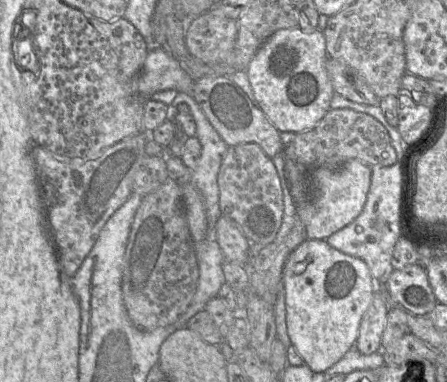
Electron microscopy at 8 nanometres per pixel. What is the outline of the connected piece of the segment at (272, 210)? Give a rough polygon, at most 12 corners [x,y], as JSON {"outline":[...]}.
{"outline":[[228,146],[222,215],[249,243],[273,242],[284,204],[272,158]]}

